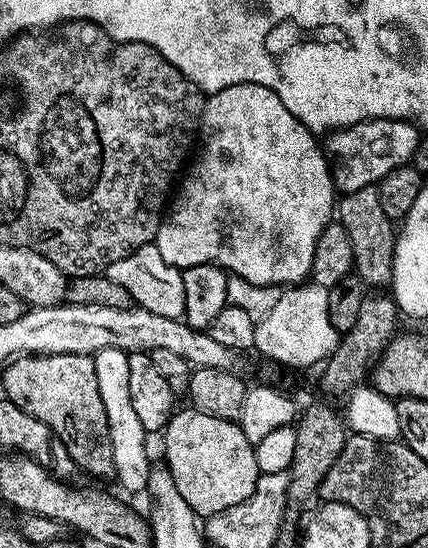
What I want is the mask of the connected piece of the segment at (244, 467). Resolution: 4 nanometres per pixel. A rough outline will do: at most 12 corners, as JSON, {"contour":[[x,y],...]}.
{"contour":[[178,409],[163,462],[206,519],[255,492],[236,421]]}

